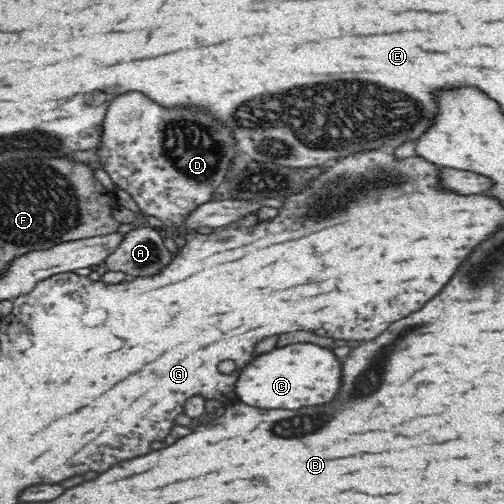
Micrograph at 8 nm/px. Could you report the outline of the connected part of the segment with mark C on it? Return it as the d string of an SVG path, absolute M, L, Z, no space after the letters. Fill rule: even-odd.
M294 344L294 346L274 348L270 352L254 356L240 370L238 382L234 382L234 392L236 392L236 398L240 402L244 402L248 406L254 406L254 408L296 410L296 408L302 408L302 406L314 406L314 404L328 402L336 394L338 386L340 386L340 362L336 360L336 356L330 350L320 348L316 344Z

